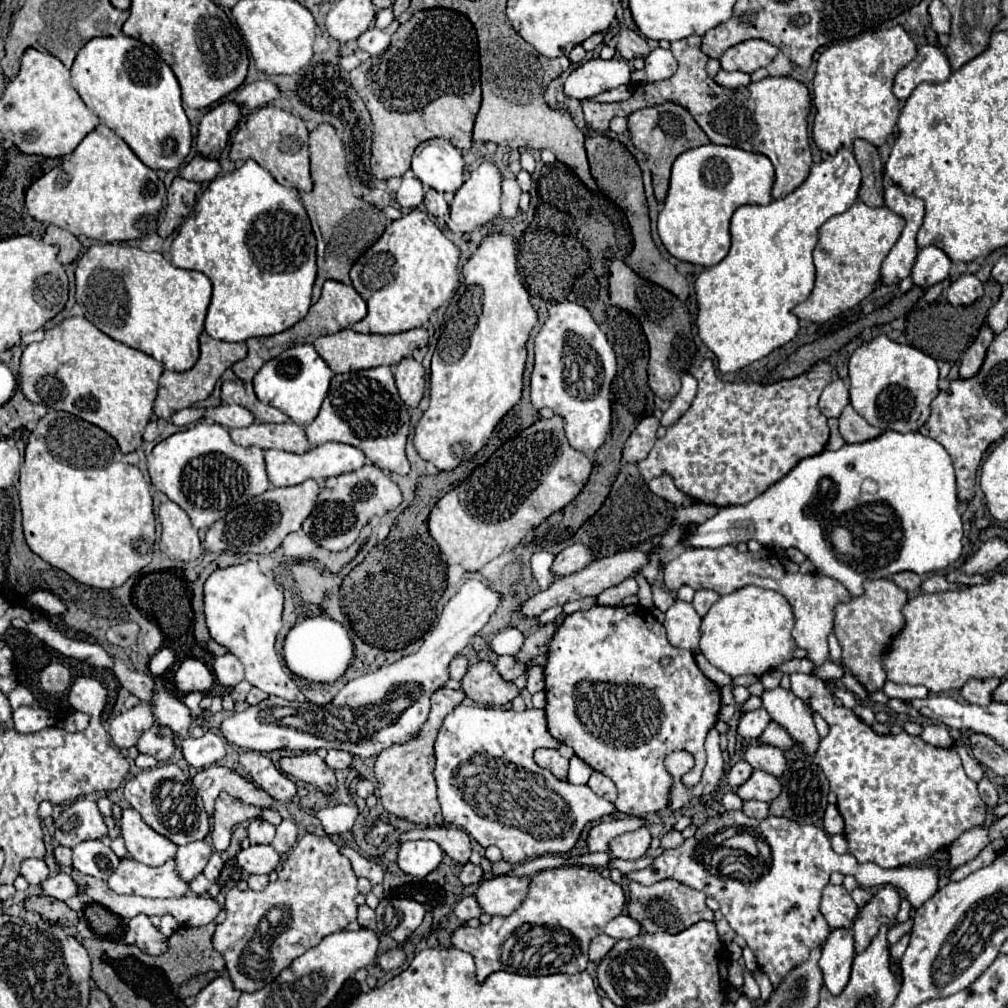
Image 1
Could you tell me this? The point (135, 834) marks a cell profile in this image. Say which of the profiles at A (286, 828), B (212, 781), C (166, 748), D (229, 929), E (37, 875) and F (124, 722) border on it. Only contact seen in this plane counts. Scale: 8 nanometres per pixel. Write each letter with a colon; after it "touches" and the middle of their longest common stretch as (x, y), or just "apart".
A: apart
B: apart
C: apart
D: apart
E: apart
F: apart

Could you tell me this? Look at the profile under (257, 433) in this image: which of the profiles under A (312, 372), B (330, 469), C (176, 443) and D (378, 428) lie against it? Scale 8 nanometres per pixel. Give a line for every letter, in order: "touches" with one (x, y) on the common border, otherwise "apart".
A: touches (297, 423)
B: touches (288, 451)
C: touches (244, 445)
D: touches (306, 437)

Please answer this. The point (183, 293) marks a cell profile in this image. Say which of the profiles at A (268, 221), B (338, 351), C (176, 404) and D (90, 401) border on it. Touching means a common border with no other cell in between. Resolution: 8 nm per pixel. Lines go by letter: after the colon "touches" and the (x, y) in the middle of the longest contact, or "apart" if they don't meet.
A: touches (209, 281)
B: apart
C: touches (194, 363)
D: touches (124, 343)

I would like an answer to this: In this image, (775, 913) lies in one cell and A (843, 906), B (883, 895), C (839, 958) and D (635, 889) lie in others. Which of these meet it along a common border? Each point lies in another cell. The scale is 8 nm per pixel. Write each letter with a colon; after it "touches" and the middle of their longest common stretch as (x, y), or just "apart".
A: touches (821, 911)
B: touches (887, 885)
C: touches (826, 937)
D: touches (670, 879)

